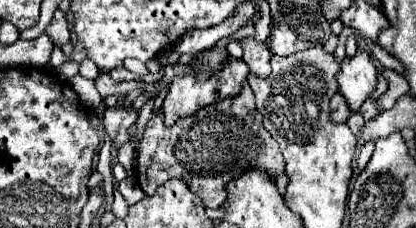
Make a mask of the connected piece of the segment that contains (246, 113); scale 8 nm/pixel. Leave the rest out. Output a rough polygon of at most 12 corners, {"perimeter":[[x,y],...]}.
{"perimeter":[[248,83],[146,125],[138,183],[182,179],[210,209],[250,167],[284,171]]}

